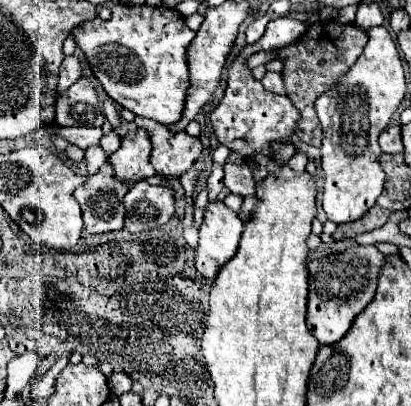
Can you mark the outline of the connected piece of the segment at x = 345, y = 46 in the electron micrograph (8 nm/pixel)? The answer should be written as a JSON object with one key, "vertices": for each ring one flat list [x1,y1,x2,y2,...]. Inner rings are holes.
{"vertices":[[336,20,328,22,316,22,306,28,306,32,292,42,290,46,284,46,278,50,278,58,284,62,282,68,282,78,286,84,286,96,298,106,300,110,300,124,296,130,296,136,310,144,310,146,320,146,322,142,322,126,318,122,318,116,314,112,314,102,316,98,326,92,360,56,368,42,368,34,358,28,356,24,336,24]]}

